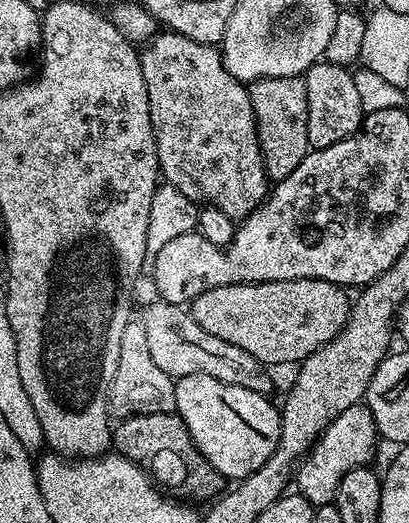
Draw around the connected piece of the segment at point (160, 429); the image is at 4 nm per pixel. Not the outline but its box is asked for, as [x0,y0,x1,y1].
[112,413,228,501]

